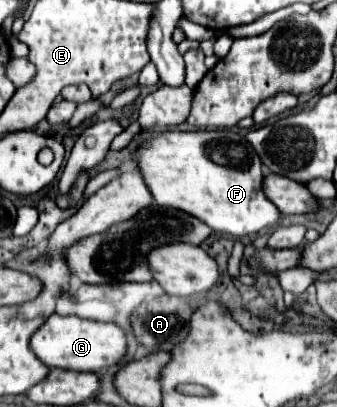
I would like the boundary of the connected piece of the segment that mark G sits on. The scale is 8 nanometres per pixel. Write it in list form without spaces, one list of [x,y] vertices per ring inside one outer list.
[[[52,314],[44,326],[32,336],[32,350],[36,350],[36,356],[50,368],[62,368],[62,370],[84,370],[84,372],[104,372],[110,366],[118,366],[124,356],[128,354],[128,342],[126,334],[116,324],[106,322],[92,322],[82,320],[74,314],[62,316]]]

